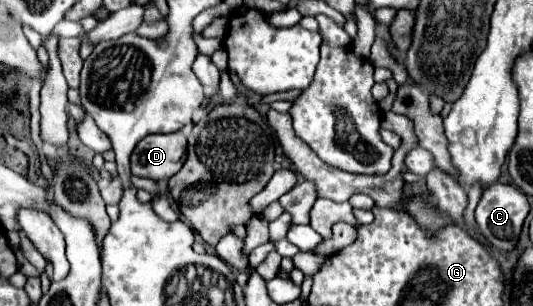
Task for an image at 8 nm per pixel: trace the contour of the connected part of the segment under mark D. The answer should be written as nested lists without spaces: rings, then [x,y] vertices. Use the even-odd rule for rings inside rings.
[[[176,131],[168,135],[146,135],[130,155],[132,175],[162,181],[180,171],[186,159],[186,137]]]

